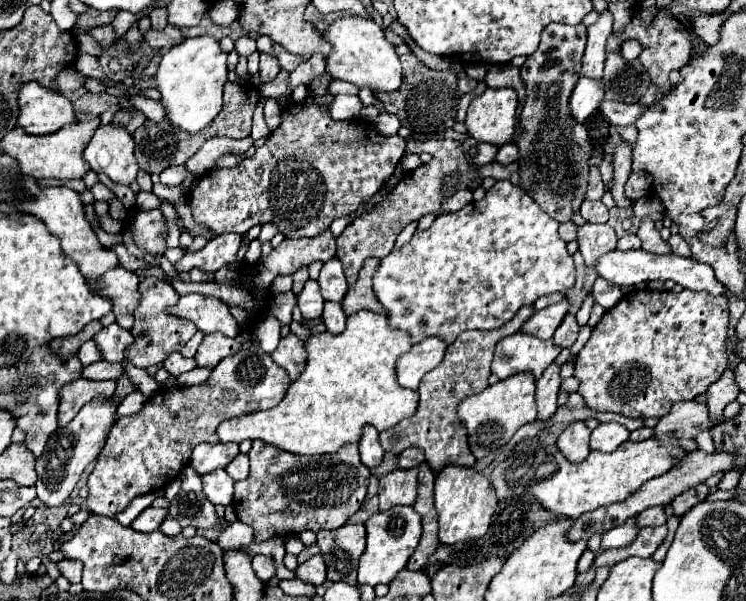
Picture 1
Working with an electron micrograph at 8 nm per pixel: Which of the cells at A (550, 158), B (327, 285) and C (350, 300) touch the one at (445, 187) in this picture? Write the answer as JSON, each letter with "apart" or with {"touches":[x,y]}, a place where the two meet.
{"A":{"touches":[517,171]},"B":{"touches":[343,270]},"C":{"touches":[361,267]}}

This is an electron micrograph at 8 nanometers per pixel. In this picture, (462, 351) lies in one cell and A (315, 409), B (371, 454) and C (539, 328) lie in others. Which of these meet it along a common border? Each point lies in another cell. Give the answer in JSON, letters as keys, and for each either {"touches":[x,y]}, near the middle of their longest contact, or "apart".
{"A":{"touches":[407,417]},"B":{"touches":[379,442]},"C":{"touches":[526,318]}}

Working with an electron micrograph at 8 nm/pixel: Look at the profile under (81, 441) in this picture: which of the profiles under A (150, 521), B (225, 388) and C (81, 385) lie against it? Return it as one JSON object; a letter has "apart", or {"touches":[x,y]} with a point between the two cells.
{"A":"apart","B":{"touches":[105,439]},"C":{"touches":[82,406]}}

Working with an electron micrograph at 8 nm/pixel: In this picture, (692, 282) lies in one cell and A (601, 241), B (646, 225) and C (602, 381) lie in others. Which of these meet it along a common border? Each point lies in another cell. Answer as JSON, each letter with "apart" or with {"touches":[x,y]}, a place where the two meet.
{"A":{"touches":[599,258]},"B":{"touches":[654,252]},"C":{"touches":[706,291]}}

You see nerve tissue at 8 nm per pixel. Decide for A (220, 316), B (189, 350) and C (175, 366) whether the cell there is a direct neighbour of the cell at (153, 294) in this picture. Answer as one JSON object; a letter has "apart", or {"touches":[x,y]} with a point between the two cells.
{"A":{"touches":[179,316]},"B":{"touches":[187,341]},"C":{"touches":[167,356]}}

